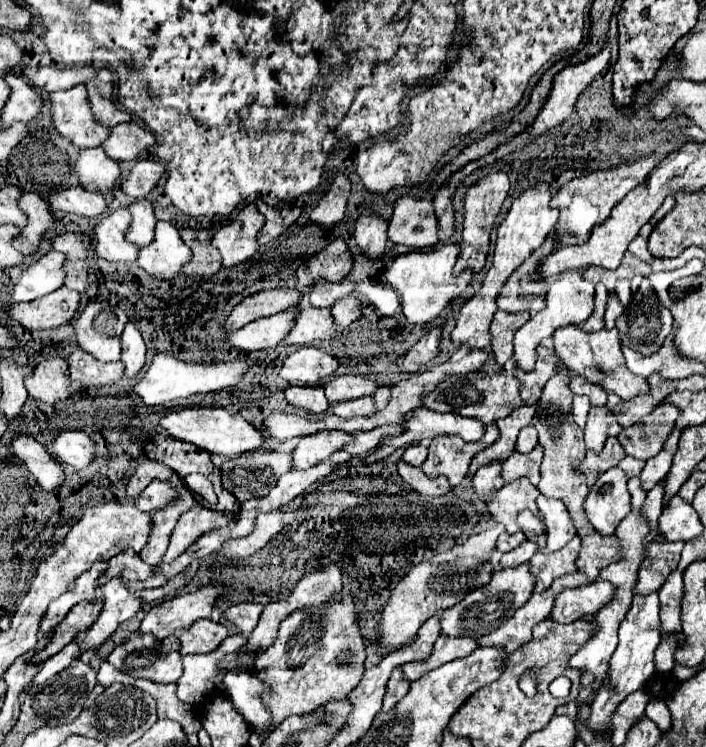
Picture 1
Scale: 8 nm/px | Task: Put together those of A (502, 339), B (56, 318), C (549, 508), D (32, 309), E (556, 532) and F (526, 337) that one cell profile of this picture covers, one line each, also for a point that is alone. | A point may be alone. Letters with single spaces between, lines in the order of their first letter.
A
B D
C E
F

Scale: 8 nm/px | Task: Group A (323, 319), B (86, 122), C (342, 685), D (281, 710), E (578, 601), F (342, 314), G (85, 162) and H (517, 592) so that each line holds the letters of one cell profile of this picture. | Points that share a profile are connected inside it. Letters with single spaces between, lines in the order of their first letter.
A
B
C D
E
F
G
H

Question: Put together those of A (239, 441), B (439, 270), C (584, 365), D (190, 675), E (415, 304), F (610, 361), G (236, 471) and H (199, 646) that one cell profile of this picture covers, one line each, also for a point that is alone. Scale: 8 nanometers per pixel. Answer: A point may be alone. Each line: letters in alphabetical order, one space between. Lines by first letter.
A
B E
C F
D
G
H

